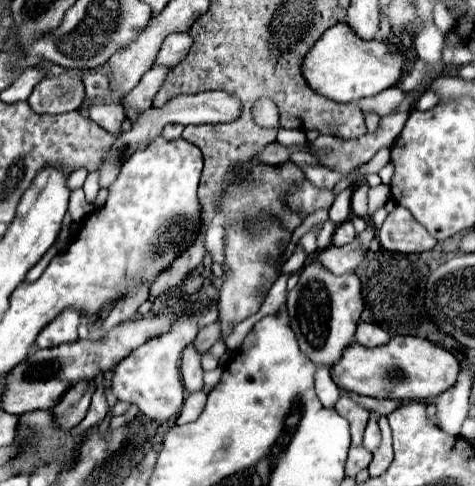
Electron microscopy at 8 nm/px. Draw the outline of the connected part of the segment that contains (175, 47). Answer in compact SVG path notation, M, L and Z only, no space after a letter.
M175 33L175 35L169 35L155 59L153 65L157 67L165 67L165 69L173 69L177 67L189 53L189 47L191 47L191 37L187 33Z

